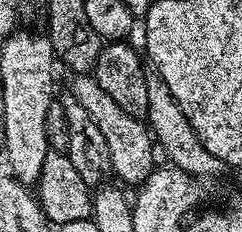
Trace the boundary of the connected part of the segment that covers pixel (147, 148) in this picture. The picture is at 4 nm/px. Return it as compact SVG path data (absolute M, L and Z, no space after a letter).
M78 75L73 79L75 81L71 83L69 92L80 103L80 107L84 107L84 111L88 111L88 115L92 115L96 127L100 127L100 131L104 134L104 143L108 143L108 155L113 176L118 176L117 180L123 186L141 186L142 182L147 181L156 168L156 162L154 162L156 142L145 120L128 115L128 111L123 111L104 92L104 87L100 87L100 83L93 75Z

